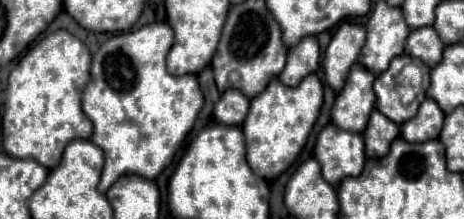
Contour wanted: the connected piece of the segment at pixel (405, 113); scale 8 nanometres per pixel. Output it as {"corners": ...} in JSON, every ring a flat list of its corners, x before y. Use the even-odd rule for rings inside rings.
{"corners":[[397,56,391,60,391,66,377,76,373,90,377,94,377,110,391,118,395,124,403,124,417,114,421,102,426,98,425,89,429,86,429,68,413,56]]}

